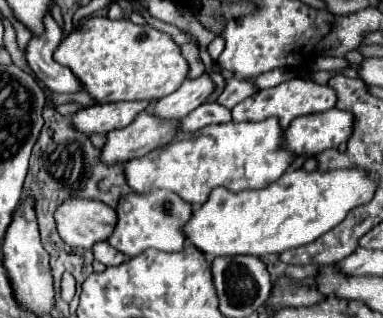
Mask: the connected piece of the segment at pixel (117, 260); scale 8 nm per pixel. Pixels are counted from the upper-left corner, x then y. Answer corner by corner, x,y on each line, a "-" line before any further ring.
99,241
93,245
93,255
95,255
95,261
103,263
105,267
111,267
111,265
121,265
125,261
125,255
117,249
113,249
107,241

